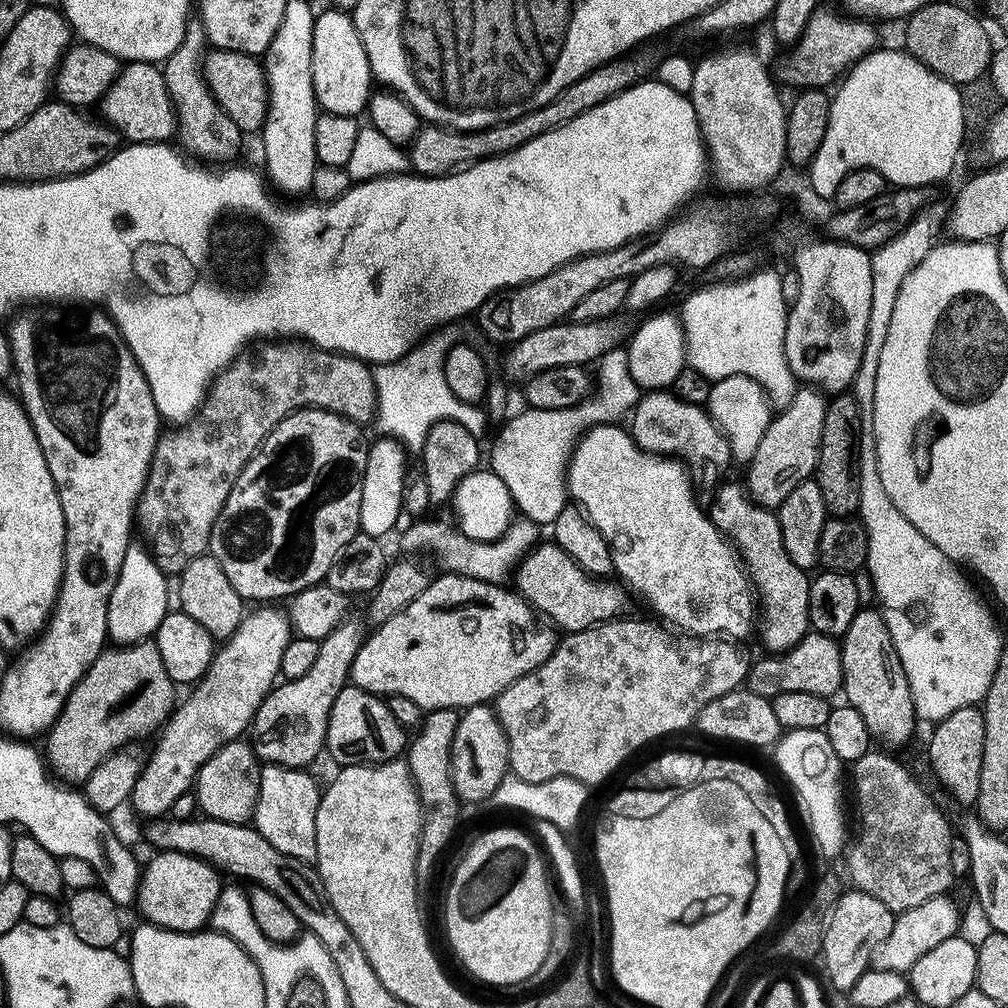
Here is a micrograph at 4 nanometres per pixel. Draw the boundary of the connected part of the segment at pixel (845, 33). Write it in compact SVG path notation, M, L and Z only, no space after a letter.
M827 6L816 8L814 14L810 14L810 22L806 22L806 30L797 38L795 44L785 51L788 52L785 56L777 58L776 68L774 64L775 79L781 85L784 83L786 87L792 88L791 90L827 89L828 84L835 85L851 72L852 67L862 57L877 51L876 28L873 21L850 16L843 11L835 12Z

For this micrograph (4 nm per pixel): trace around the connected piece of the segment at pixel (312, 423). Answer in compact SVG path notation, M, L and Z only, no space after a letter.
M299 408L270 430L264 444L246 462L242 474L214 522L208 552L226 570L230 586L245 602L287 601L302 590L327 581L330 566L342 546L360 531L362 478L366 470L369 445L364 442L361 425L321 408Z

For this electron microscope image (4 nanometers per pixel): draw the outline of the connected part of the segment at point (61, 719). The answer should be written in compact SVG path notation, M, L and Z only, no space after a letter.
M155 639L105 647L74 690L70 690L58 718L46 733L47 767L57 781L68 786L83 785L107 756L136 742L132 740L162 729L177 703L176 692L177 685L166 674L166 666L162 666Z

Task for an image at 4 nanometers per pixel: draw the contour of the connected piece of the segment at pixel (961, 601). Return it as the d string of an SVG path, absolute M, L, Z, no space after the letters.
M921 214L915 220L905 226L902 231L890 242L886 242L882 247L875 249L871 253L872 257L872 293L870 294L870 322L866 326L866 346L862 350L862 362L858 366L858 374L850 385L851 395L855 396L862 418L862 438L860 439L860 510L859 519L862 521L866 534L868 535L868 563L866 572L872 575L872 588L876 591L878 607L884 614L884 621L890 630L890 638L894 642L894 646L898 650L898 658L902 662L902 666L906 670L906 678L910 682L910 690L914 698L914 706L916 707L916 715L921 721L932 720L931 722L939 722L945 720L950 713L959 708L967 708L976 706L984 699L984 695L988 692L990 682L996 673L996 667L1000 661L1000 649L1002 641L1000 641L1000 632L996 629L996 620L992 617L990 609L984 605L984 600L978 593L972 589L972 584L963 576L965 573L950 559L946 554L942 554L942 550L938 550L938 546L934 546L934 542L930 542L930 538L923 536L917 528L906 518L906 514L902 514L902 510L898 510L898 506L894 506L894 502L890 502L890 494L886 494L886 486L882 486L882 474L878 474L878 454L876 453L876 435L874 434L874 390L876 389L876 379L878 378L878 358L882 358L882 346L886 342L886 330L890 330L890 314L894 314L894 302L898 300L898 290L902 286L902 282L906 282L906 278L914 270L914 266L918 266L918 262L922 262L922 258L926 258L928 251L934 247L934 239L932 240L932 224L926 218L927 215Z

